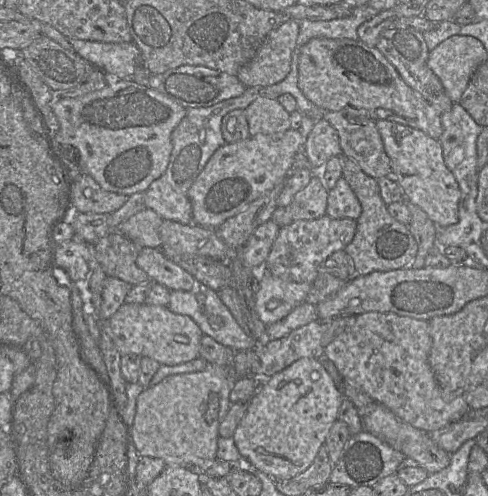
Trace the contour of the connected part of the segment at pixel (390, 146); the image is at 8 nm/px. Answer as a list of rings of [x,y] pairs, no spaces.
[[[378,120],[376,127],[385,152],[391,162],[391,173],[403,191],[403,198],[421,208],[437,227],[447,227],[459,221],[459,185],[444,163],[439,140],[423,131],[389,121]]]

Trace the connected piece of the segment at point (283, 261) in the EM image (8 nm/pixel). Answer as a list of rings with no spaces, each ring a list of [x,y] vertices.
[[[327,214],[312,220],[294,220],[280,227],[264,267],[272,275],[293,282],[311,282],[319,267],[334,252],[345,250],[356,232],[356,220],[334,219]]]

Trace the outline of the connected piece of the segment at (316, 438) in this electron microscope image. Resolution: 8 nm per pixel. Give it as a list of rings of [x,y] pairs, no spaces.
[[[301,358],[262,380],[233,435],[244,463],[274,480],[304,472],[338,419],[343,398],[321,359]]]

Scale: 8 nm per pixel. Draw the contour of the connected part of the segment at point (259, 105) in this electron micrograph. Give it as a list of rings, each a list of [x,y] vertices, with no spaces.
[[[257,98],[245,113],[250,136],[281,134],[291,128],[290,113],[276,99]]]

